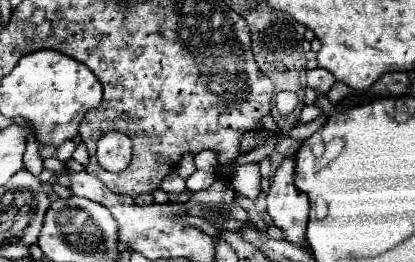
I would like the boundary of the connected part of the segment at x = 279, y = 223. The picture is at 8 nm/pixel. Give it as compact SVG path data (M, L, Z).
M287 157L271 179L271 189L267 193L267 213L271 215L275 227L285 233L285 241L303 245L307 217L309 217L309 199L293 185L295 159Z

